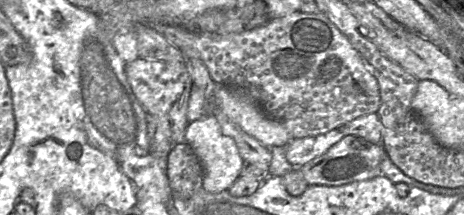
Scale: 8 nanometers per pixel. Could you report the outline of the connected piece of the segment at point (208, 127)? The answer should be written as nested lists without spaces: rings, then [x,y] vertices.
[[[206,113],[202,118],[189,122],[184,139],[193,148],[203,166],[203,189],[210,193],[228,190],[240,176],[244,160],[235,141],[223,134],[216,117]]]

